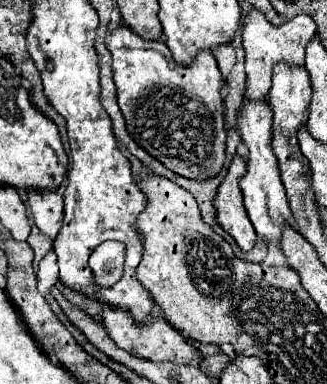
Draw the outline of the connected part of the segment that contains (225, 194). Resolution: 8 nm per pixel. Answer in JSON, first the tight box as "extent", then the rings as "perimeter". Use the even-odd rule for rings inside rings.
{"extent":[213,154,257,250],"perimeter":[[[235,154],[223,182],[217,188],[213,208],[219,226],[235,238],[241,250],[251,250],[257,240],[257,232],[245,212],[239,188],[239,178],[245,174],[245,168],[245,160],[239,154]]]}

